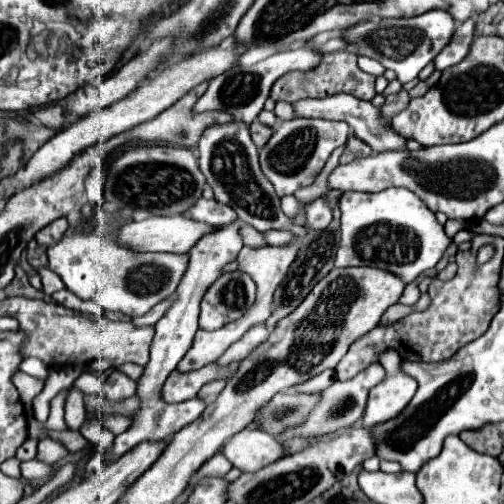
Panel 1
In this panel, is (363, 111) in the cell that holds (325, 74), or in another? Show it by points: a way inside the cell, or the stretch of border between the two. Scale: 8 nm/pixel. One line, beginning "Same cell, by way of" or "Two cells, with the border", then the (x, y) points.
Two cells, with the border (291, 103), (306, 98), (327, 98), (341, 93), (351, 94), (352, 96), (359, 98), (360, 100), (370, 101)

